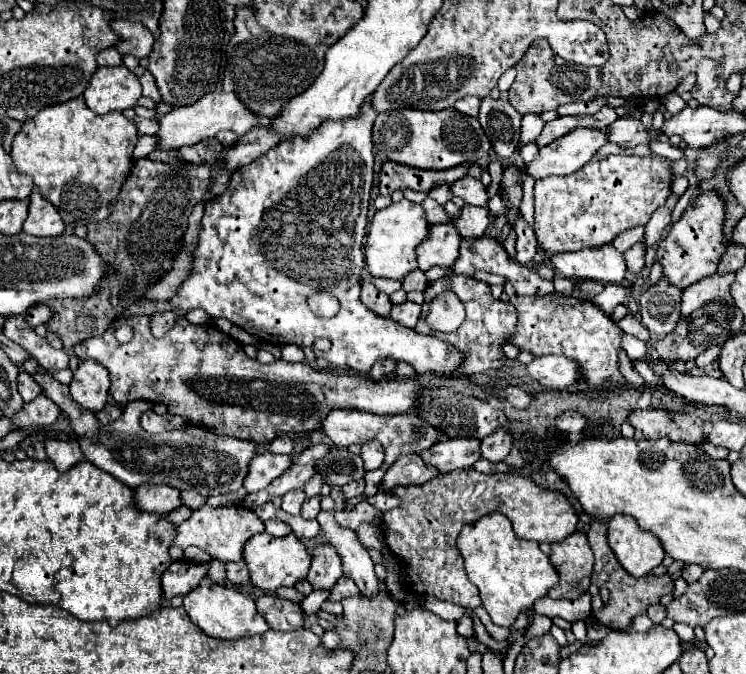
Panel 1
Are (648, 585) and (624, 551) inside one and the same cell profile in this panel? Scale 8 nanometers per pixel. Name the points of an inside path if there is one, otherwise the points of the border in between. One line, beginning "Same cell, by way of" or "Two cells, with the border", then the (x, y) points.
Two cells, with the border (607, 523), (609, 546), (624, 570), (631, 576), (636, 577), (643, 577), (651, 573)

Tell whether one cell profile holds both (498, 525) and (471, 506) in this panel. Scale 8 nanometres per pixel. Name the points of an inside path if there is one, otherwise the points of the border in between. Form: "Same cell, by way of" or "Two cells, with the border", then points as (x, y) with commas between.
Two cells, with the border (457, 545), (457, 538), (465, 526), (476, 524), (477, 520), (492, 515), (493, 512), (507, 516), (515, 534), (519, 538), (535, 541)

